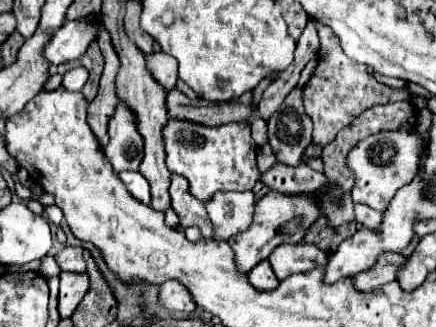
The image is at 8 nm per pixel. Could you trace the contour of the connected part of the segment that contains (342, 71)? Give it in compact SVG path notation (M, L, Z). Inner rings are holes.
M319 26L319 38L321 38L321 48L317 58L317 68L303 88L303 108L307 116L313 120L313 142L319 146L327 146L331 140L335 140L337 132L347 124L351 124L363 110L375 104L405 100L409 98L409 90L393 90L387 88L385 84L379 84L367 72L365 64L359 64L349 56L345 56L337 36L329 26Z

